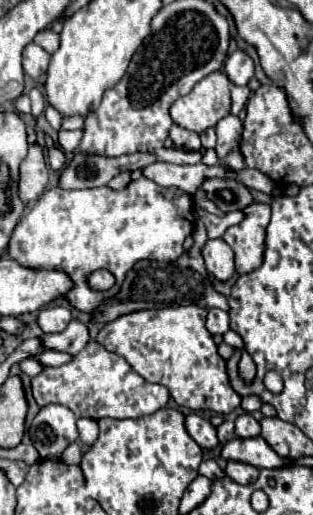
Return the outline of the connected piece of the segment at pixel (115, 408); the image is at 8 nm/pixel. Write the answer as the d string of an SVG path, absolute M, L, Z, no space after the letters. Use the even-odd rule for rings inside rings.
M90 340L68 364L58 368L44 368L32 378L32 396L40 408L46 404L62 404L74 412L76 418L140 418L166 406L170 394L160 384L148 384L132 366L118 354L108 352L96 340Z

